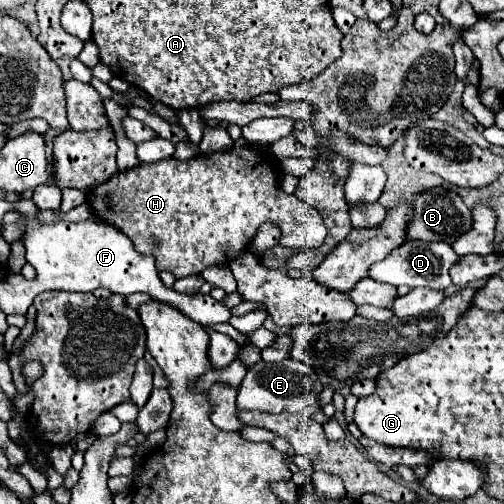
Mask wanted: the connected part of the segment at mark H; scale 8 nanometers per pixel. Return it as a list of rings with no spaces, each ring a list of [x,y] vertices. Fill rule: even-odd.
[[[247,144],[221,152],[201,154],[189,160],[167,158],[155,164],[139,164],[131,170],[117,172],[107,182],[87,192],[87,204],[93,216],[121,230],[131,238],[141,254],[153,254],[157,272],[171,272],[175,278],[201,274],[211,266],[227,266],[239,258],[257,236],[261,224],[271,222],[281,230],[281,246],[293,250],[313,250],[325,240],[325,224],[319,212],[295,194],[285,194],[279,188],[279,160],[263,146]]]

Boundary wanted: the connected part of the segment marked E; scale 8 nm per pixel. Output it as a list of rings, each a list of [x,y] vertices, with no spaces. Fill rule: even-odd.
[[[283,360],[283,362],[257,362],[247,368],[247,376],[243,378],[237,394],[237,408],[239,410],[257,410],[257,412],[271,412],[271,414],[303,414],[307,408],[307,416],[315,416],[321,412],[317,404],[317,396],[323,390],[315,370],[299,360]]]

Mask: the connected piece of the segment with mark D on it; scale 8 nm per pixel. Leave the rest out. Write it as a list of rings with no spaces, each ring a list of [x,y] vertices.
[[[407,240],[405,244],[395,248],[385,260],[373,264],[371,270],[369,270],[369,276],[377,282],[387,282],[387,284],[393,284],[393,286],[407,284],[411,288],[425,286],[425,288],[433,288],[433,290],[445,290],[445,288],[451,286],[449,270],[451,270],[453,264],[457,264],[457,260],[459,260],[459,256],[445,242]]]

